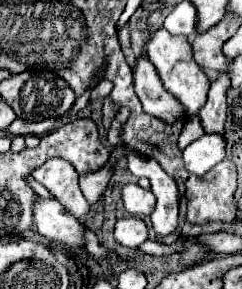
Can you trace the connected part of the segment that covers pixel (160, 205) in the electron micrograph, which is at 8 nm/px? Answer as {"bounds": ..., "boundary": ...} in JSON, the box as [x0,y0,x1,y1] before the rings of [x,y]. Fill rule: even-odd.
{"bounds":[143,161,179,235],"boundary":[[[143,161],[143,171],[151,181],[151,191],[157,197],[155,209],[151,213],[153,229],[159,235],[169,235],[177,231],[177,213],[179,213],[179,185],[167,175],[155,161]]]}

